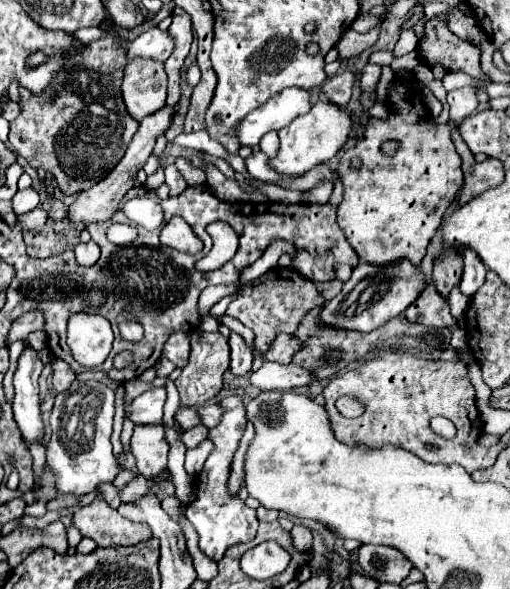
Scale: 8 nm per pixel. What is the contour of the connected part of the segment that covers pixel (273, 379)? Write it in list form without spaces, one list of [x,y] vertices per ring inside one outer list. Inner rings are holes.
[[[265,361],[259,371],[253,371],[249,375],[249,381],[251,381],[251,385],[255,385],[261,391],[269,391],[269,389],[289,391],[295,387],[311,385],[313,373],[299,367],[299,365],[293,365],[293,363],[291,365],[279,365],[279,363]]]

